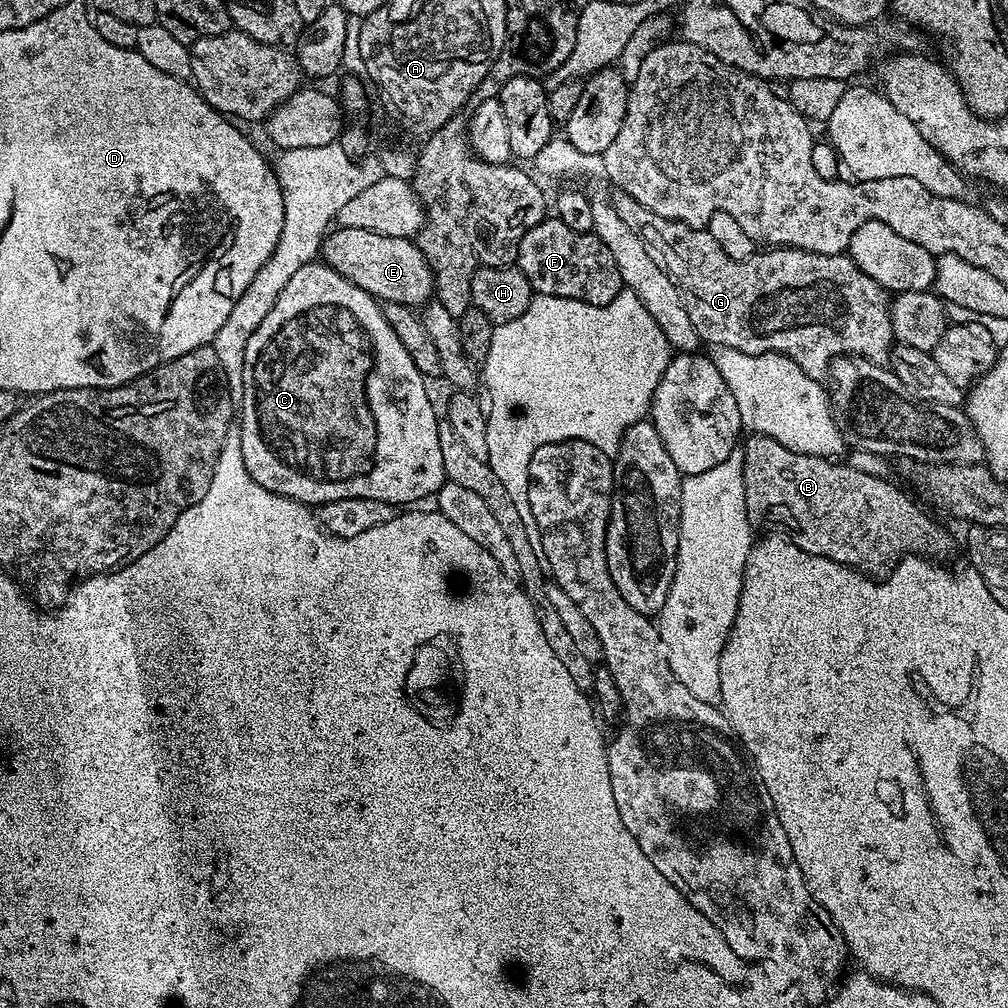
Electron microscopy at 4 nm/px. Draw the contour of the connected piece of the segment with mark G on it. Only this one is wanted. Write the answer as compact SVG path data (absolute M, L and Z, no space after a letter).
M622 191L611 193L618 218L638 234L643 243L658 257L664 273L674 282L684 300L699 339L708 346L738 350L754 356L777 352L793 359L812 380L823 381L828 367L839 356L863 356L866 360L884 362L894 347L892 335L892 306L885 288L869 274L864 274L847 254L818 254L801 248L760 250L748 261L730 258L724 244L714 242L711 231L691 228L677 220L646 210L642 202L630 198Z

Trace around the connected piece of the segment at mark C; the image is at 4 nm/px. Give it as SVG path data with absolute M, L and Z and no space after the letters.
M313 262L302 266L290 282L286 282L286 290L278 294L278 302L274 302L274 310L262 318L262 326L250 334L250 342L246 342L246 362L244 363L244 424L240 434L242 462L246 462L246 470L250 470L250 478L258 482L258 486L266 486L279 496L296 500L299 504L319 506L326 502L338 502L342 498L378 498L378 502L386 502L397 506L412 506L415 500L435 497L439 488L444 485L445 474L442 466L442 446L438 442L438 426L440 420L436 416L436 408L428 397L426 377L414 366L414 358L406 354L406 346L398 342L398 334L390 330L390 322L386 322L381 301L375 296L366 294L354 282L342 278L330 266L322 262Z

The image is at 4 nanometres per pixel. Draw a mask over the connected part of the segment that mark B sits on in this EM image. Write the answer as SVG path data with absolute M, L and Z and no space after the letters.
M749 435L742 444L744 454L744 497L746 498L746 510L753 525L764 527L764 530L783 530L784 528L798 528L794 530L796 540L793 545L802 550L806 550L811 556L825 556L839 564L847 564L849 568L855 568L865 574L872 574L875 568L880 568L888 563L887 566L895 566L904 559L905 556L919 556L921 558L944 558L952 548L952 536L940 524L935 524L902 489L896 484L891 484L891 479L882 477L871 477L870 474L864 474L859 470L852 469L847 462L833 462L826 457L814 457L806 453L795 453L794 450L788 450L786 446L780 445L774 438Z

